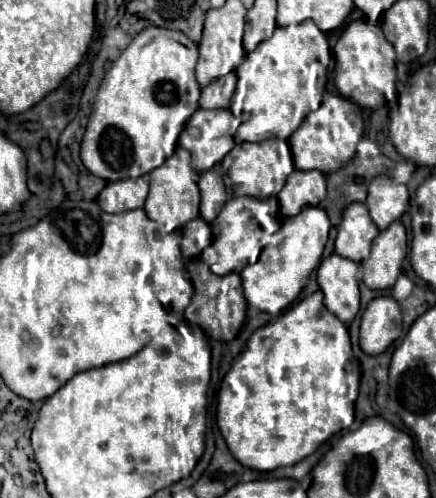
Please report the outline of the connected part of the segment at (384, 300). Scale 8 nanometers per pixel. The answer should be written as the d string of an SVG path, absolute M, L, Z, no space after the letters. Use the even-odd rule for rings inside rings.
M392 296L374 298L360 322L360 348L366 354L382 354L392 342L402 336L400 304Z

